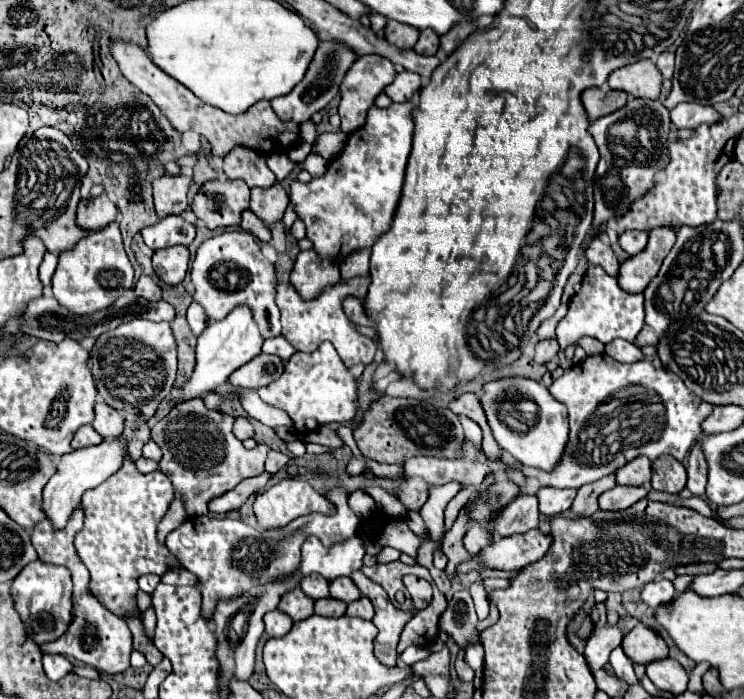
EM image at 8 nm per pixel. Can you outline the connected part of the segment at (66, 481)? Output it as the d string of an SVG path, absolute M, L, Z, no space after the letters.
M138 415L134 421L126 421L126 431L122 437L108 441L102 441L100 445L92 445L92 447L84 447L84 449L76 449L68 455L64 455L58 463L58 471L52 475L52 479L48 481L48 485L44 487L44 501L42 501L42 511L46 513L46 517L52 521L54 529L64 529L66 523L70 521L72 513L78 509L80 505L80 497L84 495L84 491L94 489L98 483L106 481L106 477L110 477L122 463L122 453L128 445L128 431L132 431L136 425L146 423L144 415Z

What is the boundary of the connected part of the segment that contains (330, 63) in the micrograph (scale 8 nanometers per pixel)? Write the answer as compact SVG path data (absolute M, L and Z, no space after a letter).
M322 39L318 43L318 49L316 49L312 63L310 63L306 75L302 77L302 81L292 89L290 95L278 97L276 101L272 101L272 109L276 111L276 115L282 121L294 121L294 123L308 121L316 111L324 109L340 93L340 85L342 85L348 69L352 67L352 63L356 61L356 57L358 57L356 51L350 49L346 43L336 41L336 39Z

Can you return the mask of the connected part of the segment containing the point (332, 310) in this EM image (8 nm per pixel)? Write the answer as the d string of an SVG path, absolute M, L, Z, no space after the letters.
M370 277L340 279L336 285L324 287L322 293L316 299L306 301L298 295L298 291L294 289L294 285L290 281L278 279L278 283L276 283L276 305L282 313L282 317L280 317L282 337L286 341L290 341L298 351L304 351L304 353L312 353L312 351L318 349L318 345L322 341L330 341L346 367L352 367L356 363L364 363L364 365L372 363L374 353L376 353L376 343L372 339L364 337L362 333L358 333L354 329L354 325L350 323L350 319L346 317L344 309L342 309L342 301L346 297L356 297L356 299L362 301L368 293L368 285L370 285Z

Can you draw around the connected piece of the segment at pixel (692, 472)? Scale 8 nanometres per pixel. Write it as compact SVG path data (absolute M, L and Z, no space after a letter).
M700 439L694 443L694 447L690 449L690 455L688 455L688 483L686 483L686 489L692 493L692 495L698 495L698 497L704 497L704 487L706 487L706 481L708 481L708 463L706 463L706 457L702 453L702 447L698 445Z

